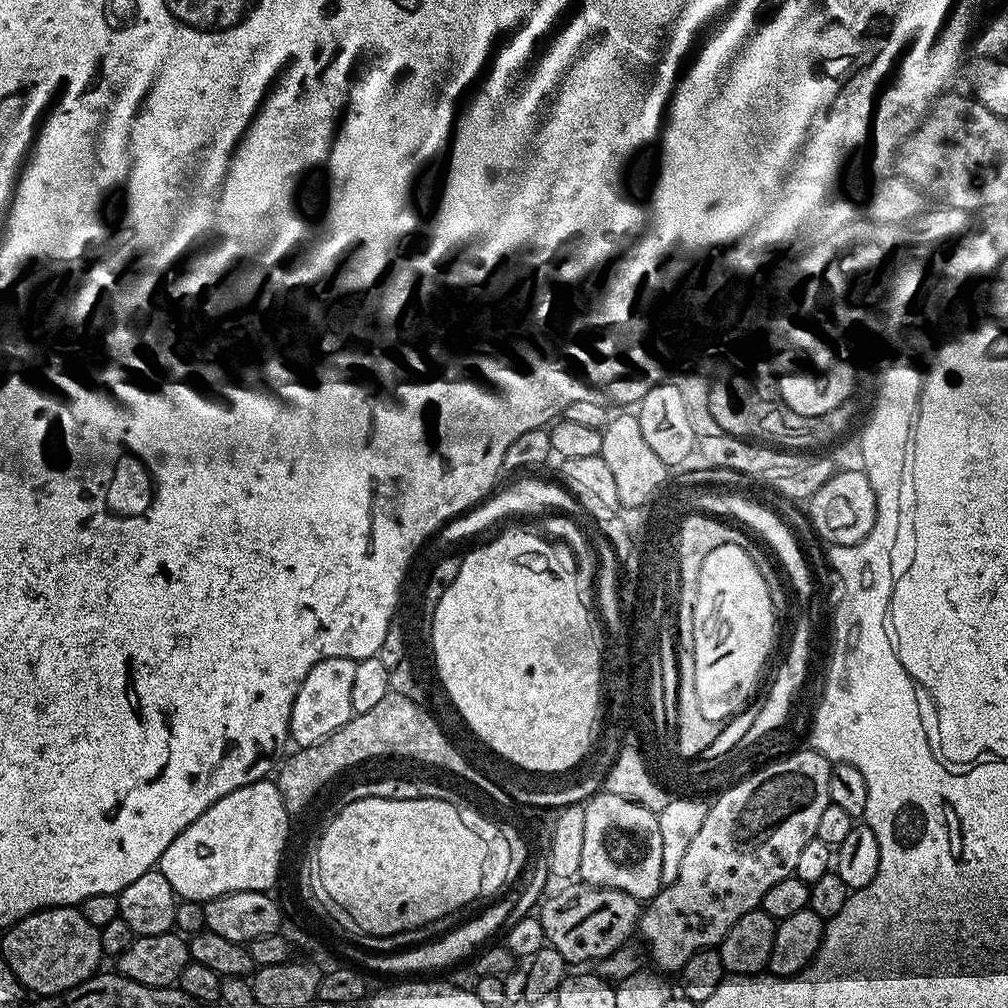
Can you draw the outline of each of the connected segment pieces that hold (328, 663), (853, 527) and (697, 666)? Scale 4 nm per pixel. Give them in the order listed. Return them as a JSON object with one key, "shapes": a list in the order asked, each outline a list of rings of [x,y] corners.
{"shapes":[[[[325,656],[313,666],[310,674],[306,674],[302,686],[298,686],[298,694],[294,698],[288,723],[291,743],[296,743],[297,749],[314,747],[351,720],[354,713],[350,706],[350,694],[353,691],[355,669],[356,661],[350,658]]],[[[848,468],[845,472],[844,469],[837,470],[826,482],[826,486],[821,486],[806,502],[806,515],[812,522],[812,529],[816,531],[821,541],[832,546],[837,544],[850,546],[862,542],[862,538],[870,534],[876,521],[874,490],[863,470],[853,468]]],[[[720,545],[702,564],[698,574],[697,601],[693,610],[694,678],[698,689],[698,707],[702,715],[710,722],[719,725],[732,719],[753,699],[756,683],[760,680],[760,671],[772,652],[772,639],[776,636],[778,616],[771,605],[770,590],[766,578],[758,574],[758,566],[750,558],[748,549],[742,546]]]]}

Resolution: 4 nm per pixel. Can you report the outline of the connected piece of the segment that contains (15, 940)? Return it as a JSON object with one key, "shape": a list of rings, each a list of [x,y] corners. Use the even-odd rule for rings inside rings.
{"shape":[[[76,906],[62,908],[41,908],[38,912],[32,912],[23,920],[16,921],[7,932],[3,933],[4,948],[2,955],[10,966],[10,970],[19,979],[29,993],[41,996],[57,996],[59,992],[70,990],[78,986],[84,980],[89,980],[97,975],[101,967],[102,949],[100,947],[100,929],[95,928]]]}

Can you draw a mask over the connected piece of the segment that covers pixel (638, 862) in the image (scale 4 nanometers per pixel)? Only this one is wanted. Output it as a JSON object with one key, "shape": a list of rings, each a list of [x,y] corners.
{"shape":[[[605,791],[593,795],[583,807],[585,822],[579,879],[593,888],[613,888],[641,902],[651,900],[662,887],[662,834],[658,831],[656,813]]]}

